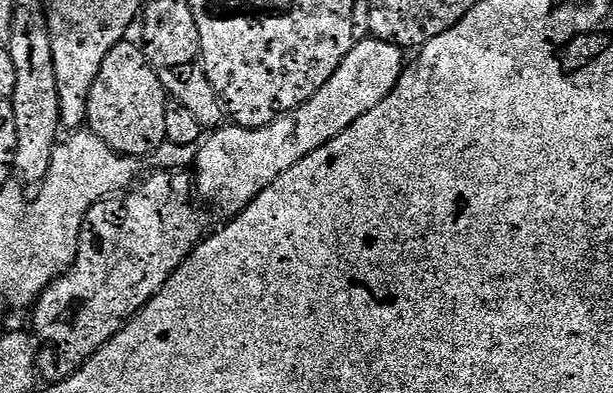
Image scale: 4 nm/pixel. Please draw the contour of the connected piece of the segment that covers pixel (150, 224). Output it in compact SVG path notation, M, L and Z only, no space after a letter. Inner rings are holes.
M159 171L149 176L143 184L140 182L134 188L135 195L128 194L128 199L117 204L112 211L106 211L103 205L96 205L88 211L75 262L66 275L60 275L44 289L33 307L33 331L42 344L42 358L44 355L55 363L67 363L68 372L79 370L126 326L127 320L137 315L158 291L162 291L171 280L171 275L203 242L208 230L207 223L191 200L193 179L188 172L187 175L183 171Z

